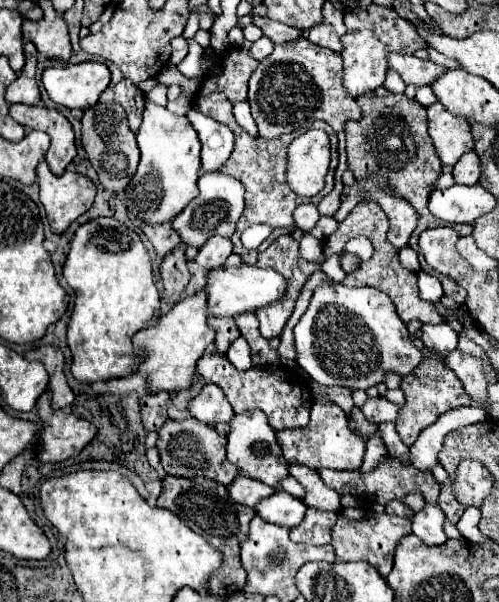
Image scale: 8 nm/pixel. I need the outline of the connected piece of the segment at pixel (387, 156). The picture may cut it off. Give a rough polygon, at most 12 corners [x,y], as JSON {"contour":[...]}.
{"contour":[[383,86],[357,98],[363,120],[345,126],[357,180],[387,176],[413,204],[419,228],[441,174],[427,110]]}

